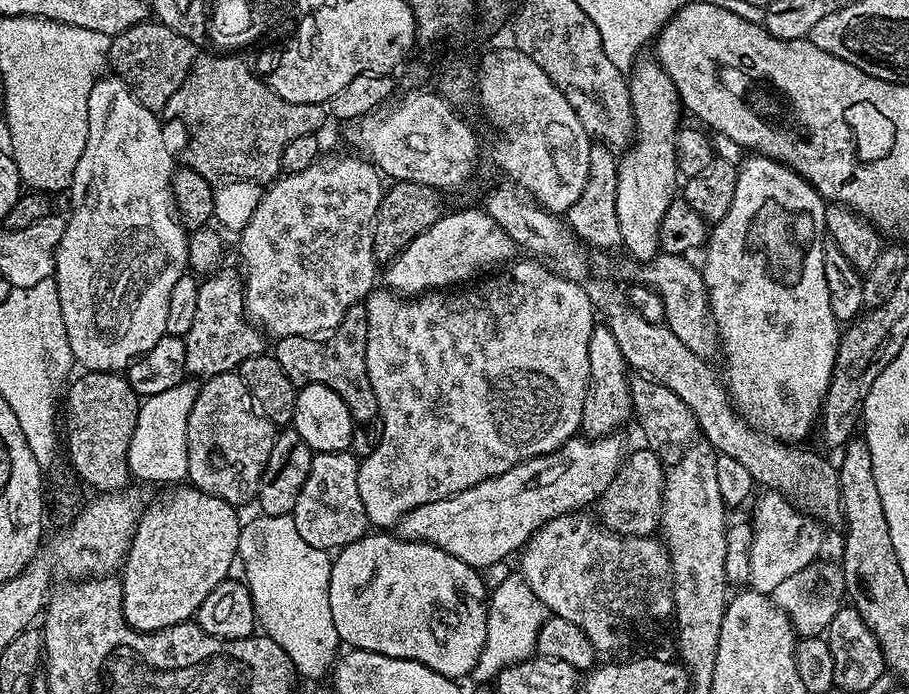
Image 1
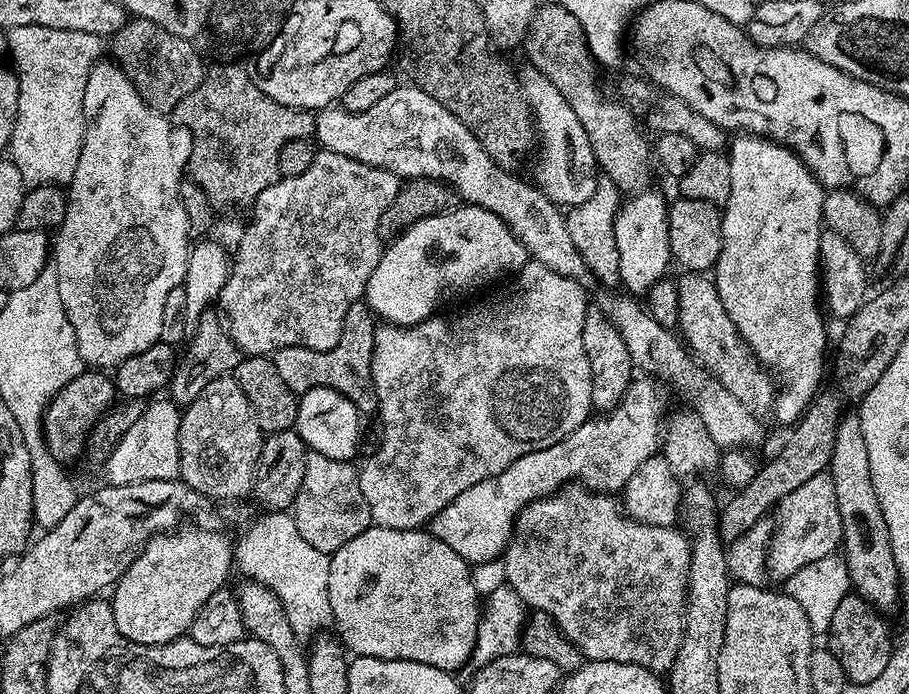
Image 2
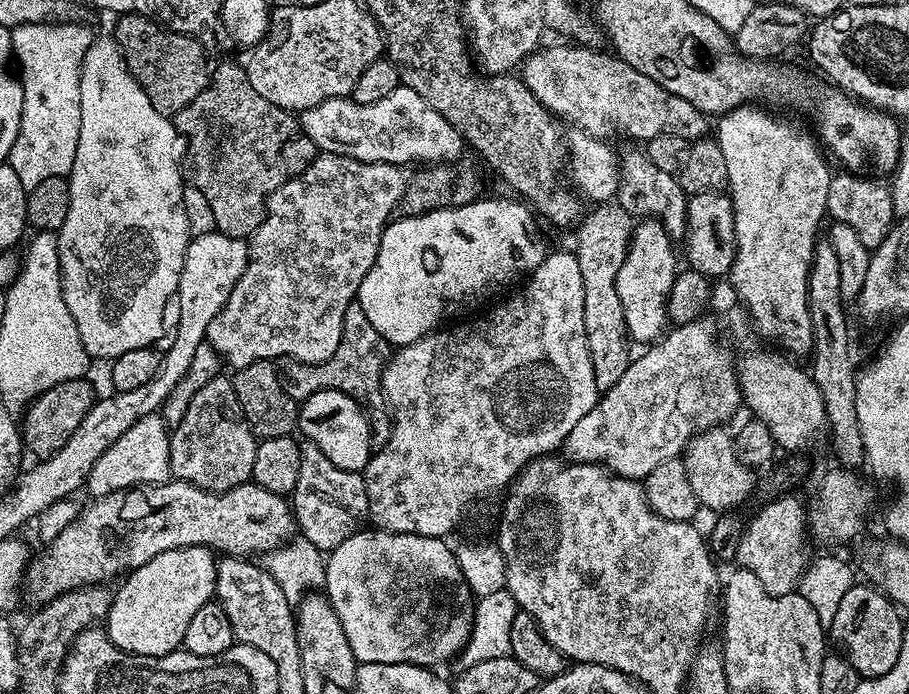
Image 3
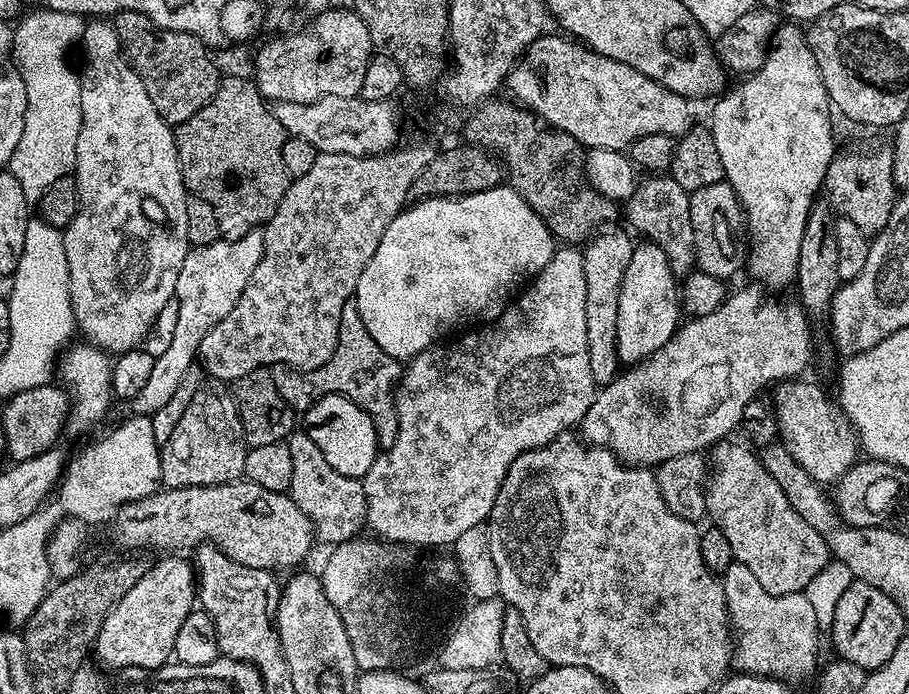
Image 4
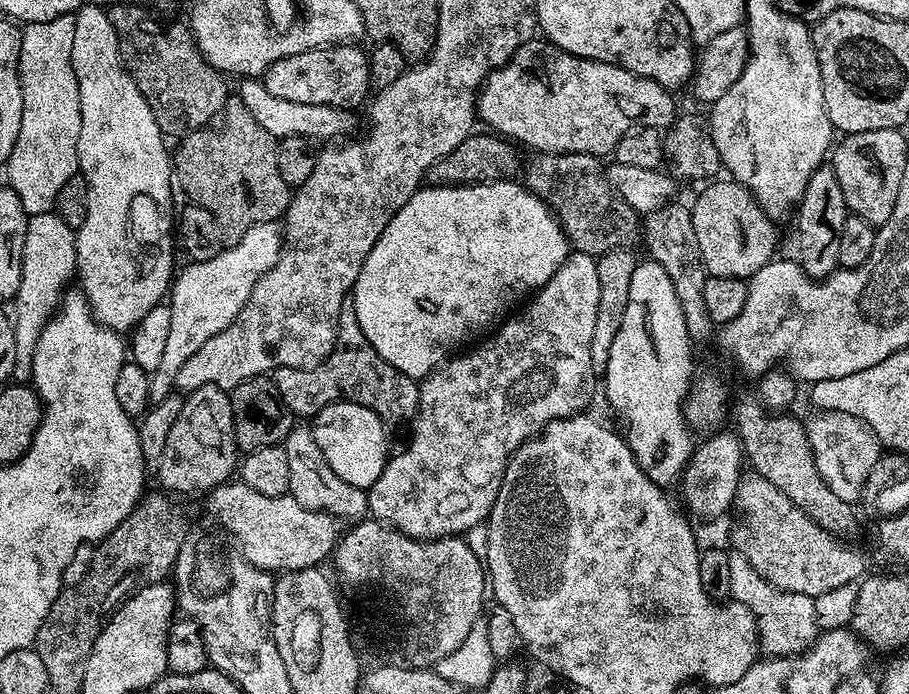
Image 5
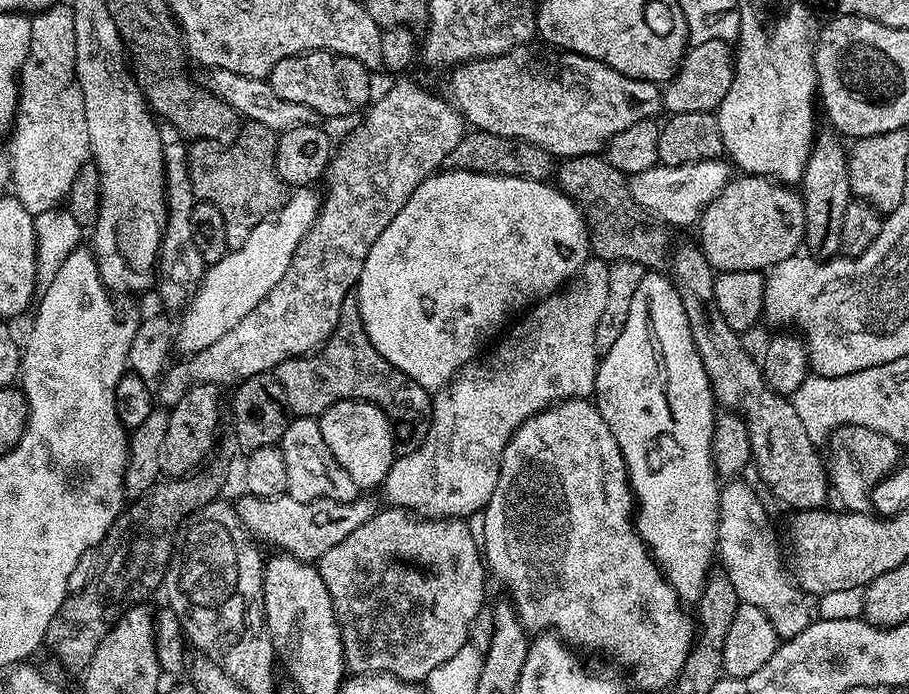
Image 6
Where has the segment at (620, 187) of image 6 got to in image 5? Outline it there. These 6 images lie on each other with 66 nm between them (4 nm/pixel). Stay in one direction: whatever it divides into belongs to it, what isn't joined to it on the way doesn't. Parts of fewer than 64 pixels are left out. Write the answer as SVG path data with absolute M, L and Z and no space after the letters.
M581 152L534 156L523 169L523 183L552 209L560 222L560 229L567 234L569 245L575 251L599 258L615 248L632 248L635 240L641 239L641 213L634 211L612 189L605 165L597 157Z

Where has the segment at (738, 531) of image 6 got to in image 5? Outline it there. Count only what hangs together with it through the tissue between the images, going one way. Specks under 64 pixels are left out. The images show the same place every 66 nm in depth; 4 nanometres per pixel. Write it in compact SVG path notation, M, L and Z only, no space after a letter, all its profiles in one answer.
M739 554L729 555L730 596L733 601L745 604L754 614L756 631L760 634L760 650L765 657L796 656L816 641L816 601L806 594L783 592L776 588L746 558Z

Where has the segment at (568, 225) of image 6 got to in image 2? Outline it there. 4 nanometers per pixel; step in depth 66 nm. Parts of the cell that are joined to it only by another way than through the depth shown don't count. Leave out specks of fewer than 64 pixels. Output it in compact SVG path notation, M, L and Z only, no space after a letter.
M456 206L447 212L440 212L437 216L422 218L389 244L392 245L389 248L387 245L381 251L374 274L370 274L364 300L383 323L396 324L400 328L409 328L411 324L429 320L443 309L440 307L447 300L464 296L467 292L476 292L495 280L503 281L509 274L519 272L530 260L526 246L518 242L518 238L509 230L506 222L498 218L498 214L471 206Z

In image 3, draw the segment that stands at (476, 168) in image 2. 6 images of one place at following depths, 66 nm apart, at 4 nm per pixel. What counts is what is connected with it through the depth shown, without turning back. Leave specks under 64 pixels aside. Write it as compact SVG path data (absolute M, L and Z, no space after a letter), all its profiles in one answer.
M404 85L372 103L356 103L349 97L326 99L299 113L298 126L321 153L379 164L409 166L414 162L454 162L466 146L444 115L438 114L420 94Z

